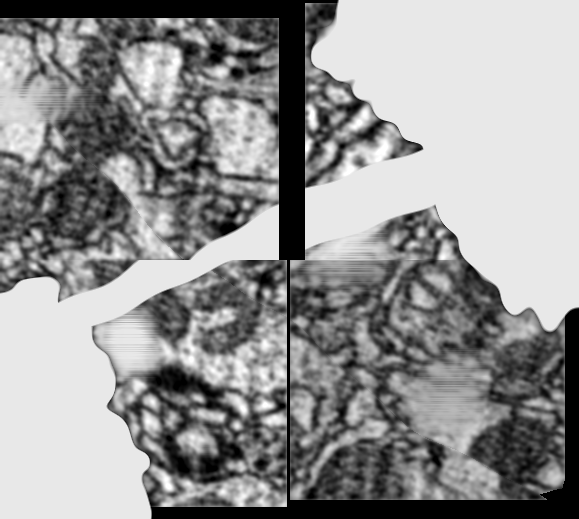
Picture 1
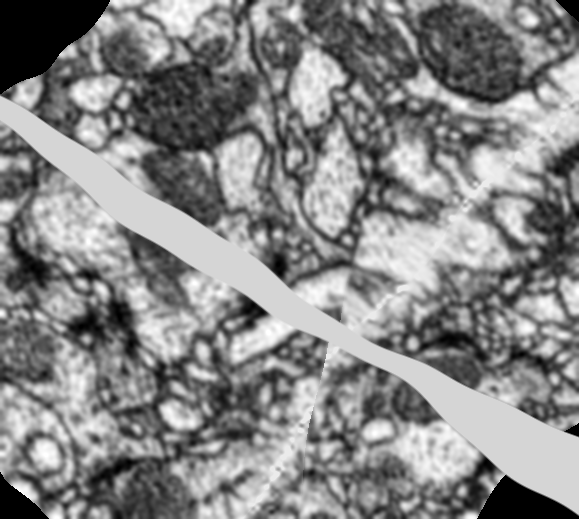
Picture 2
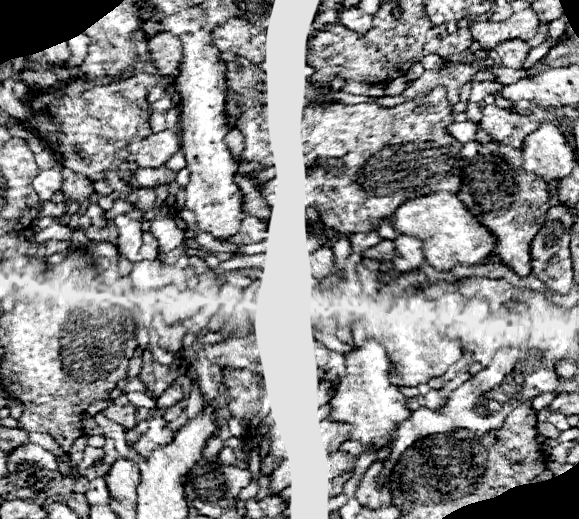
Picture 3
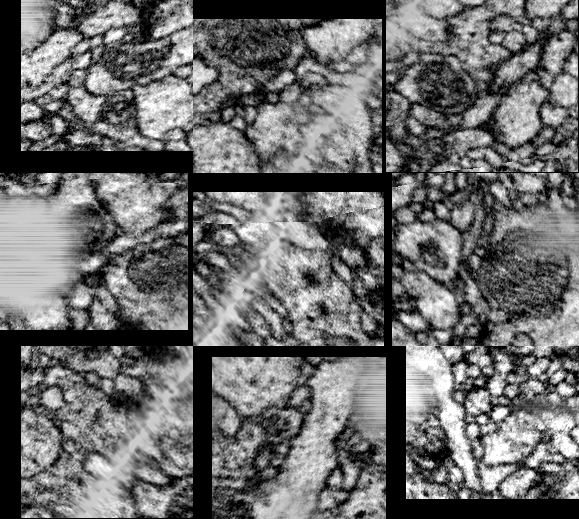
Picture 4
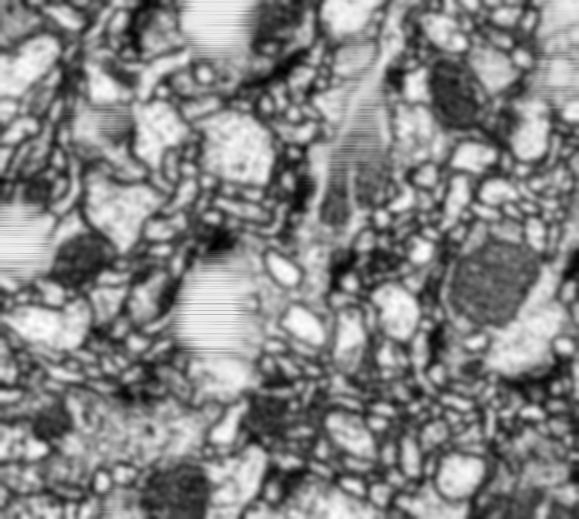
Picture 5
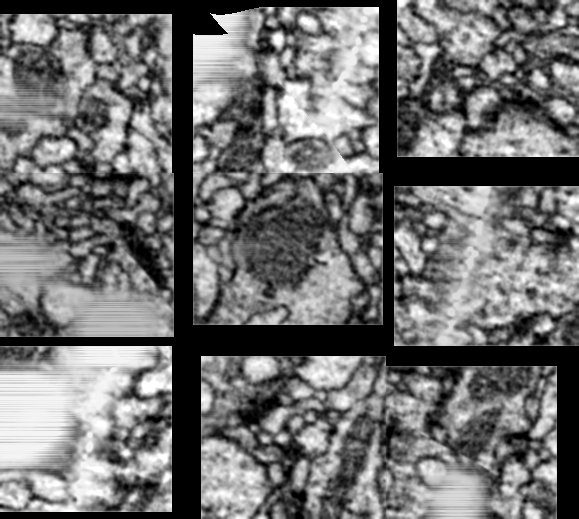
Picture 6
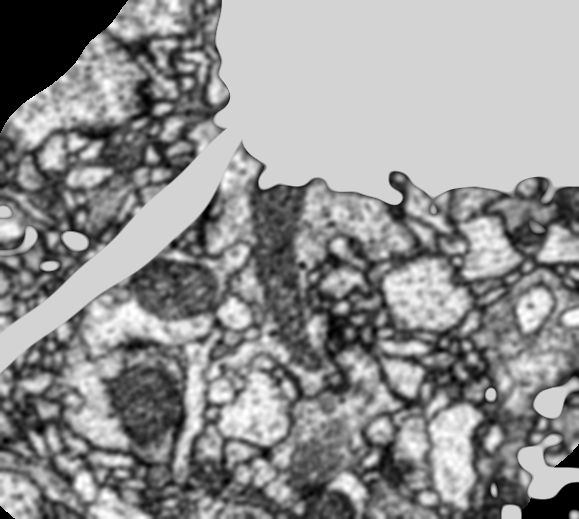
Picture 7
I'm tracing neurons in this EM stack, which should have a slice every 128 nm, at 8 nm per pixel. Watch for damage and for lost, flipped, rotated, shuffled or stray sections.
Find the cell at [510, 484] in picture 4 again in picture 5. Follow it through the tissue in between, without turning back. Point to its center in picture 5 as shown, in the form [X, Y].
[425, 504]

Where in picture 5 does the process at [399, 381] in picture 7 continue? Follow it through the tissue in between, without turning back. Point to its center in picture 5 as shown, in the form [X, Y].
[331, 104]

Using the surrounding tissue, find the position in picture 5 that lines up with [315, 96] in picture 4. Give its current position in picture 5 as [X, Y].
[339, 65]

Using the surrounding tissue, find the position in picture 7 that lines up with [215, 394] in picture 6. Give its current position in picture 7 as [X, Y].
[493, 345]

